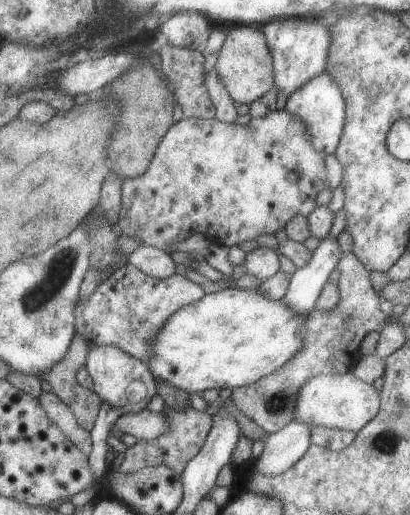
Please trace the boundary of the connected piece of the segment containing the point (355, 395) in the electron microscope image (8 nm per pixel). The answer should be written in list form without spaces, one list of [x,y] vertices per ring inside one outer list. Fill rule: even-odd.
[[[352,372],[318,374],[306,379],[298,387],[294,400],[293,420],[313,428],[322,426],[357,432],[379,410],[379,394],[372,384],[358,379]]]

